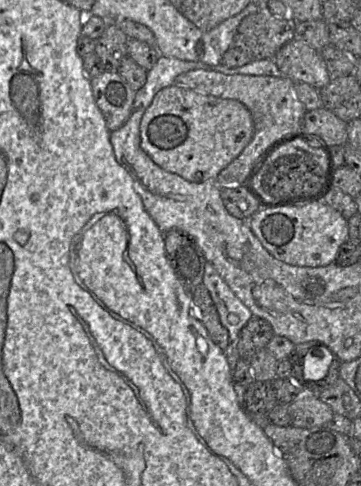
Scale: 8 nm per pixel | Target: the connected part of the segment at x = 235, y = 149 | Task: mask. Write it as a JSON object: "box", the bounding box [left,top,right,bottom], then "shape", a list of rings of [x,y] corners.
{"box":[140,85,253,183],"shape":[[[177,85],[157,92],[140,122],[140,144],[143,151],[165,171],[194,183],[216,180],[218,174],[249,144],[253,135],[251,112],[240,101],[206,95]]]}

